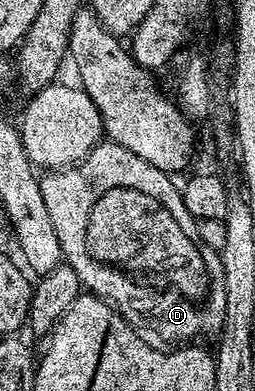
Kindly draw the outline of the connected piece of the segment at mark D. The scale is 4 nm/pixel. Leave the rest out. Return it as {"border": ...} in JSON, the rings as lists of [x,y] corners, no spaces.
{"border":[[[74,166],[67,167],[65,171],[50,170],[41,177],[41,188],[43,192],[44,205],[48,208],[48,214],[51,215],[52,226],[59,238],[59,244],[62,247],[62,255],[65,263],[70,265],[72,270],[80,278],[83,289],[87,293],[93,294],[111,305],[114,311],[119,312],[130,324],[139,329],[147,328],[154,336],[159,336],[162,340],[174,340],[170,342],[194,342],[197,336],[213,336],[218,338],[222,335],[222,328],[225,326],[226,316],[226,292],[225,292],[225,274],[221,259],[207,254],[196,243],[195,237],[190,236],[182,229],[181,219],[178,216],[168,214],[156,198],[144,194],[135,188],[112,188],[107,187],[108,200],[122,198],[126,202],[126,214],[124,216],[124,228],[112,228],[112,232],[124,232],[128,234],[128,228],[144,226],[144,232],[148,232],[148,242],[146,238],[140,238],[142,242],[136,242],[140,248],[150,246],[152,240],[168,240],[168,244],[178,244],[178,258],[184,262],[180,270],[184,270],[178,276],[166,276],[170,292],[174,294],[154,294],[152,288],[148,288],[142,282],[142,294],[138,288],[138,282],[132,282],[130,278],[122,276],[108,276],[102,268],[90,264],[86,252],[84,252],[84,242],[88,242],[88,210],[92,203],[91,193],[78,192],[75,196],[70,196],[73,190],[73,180],[77,178],[79,169]]]}

